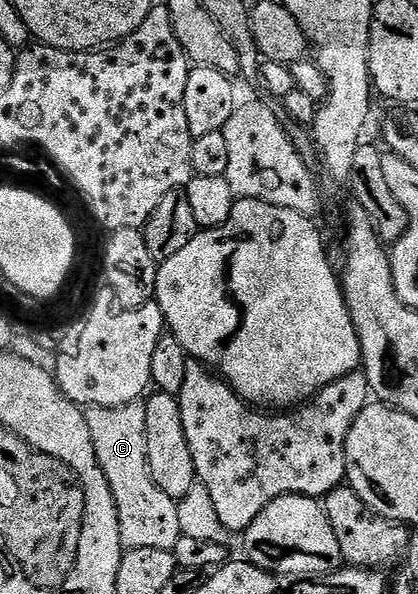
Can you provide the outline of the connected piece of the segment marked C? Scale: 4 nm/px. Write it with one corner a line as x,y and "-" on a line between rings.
132,401
122,407
98,407
84,409
86,427
90,427
90,439
94,439
94,455
110,483
114,503
118,507
120,542
124,550
154,547
173,549
182,536
178,527
177,501
170,499
150,475
150,463
146,455
146,407
140,401

